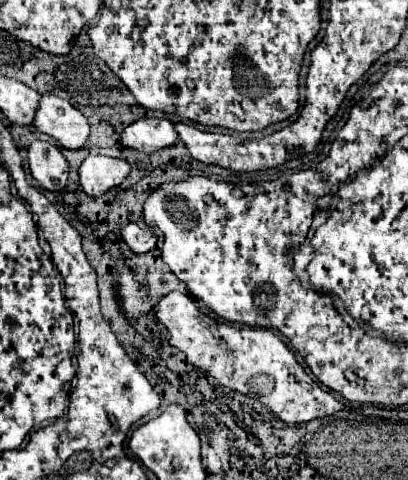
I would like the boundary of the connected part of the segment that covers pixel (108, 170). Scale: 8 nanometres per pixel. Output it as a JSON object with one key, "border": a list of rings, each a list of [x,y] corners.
{"border":[[[88,154],[78,168],[80,184],[84,192],[90,196],[100,196],[112,186],[122,184],[128,172],[130,166],[126,160],[100,156],[100,154]]]}

